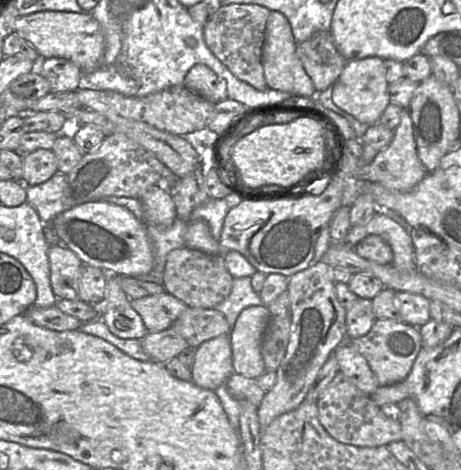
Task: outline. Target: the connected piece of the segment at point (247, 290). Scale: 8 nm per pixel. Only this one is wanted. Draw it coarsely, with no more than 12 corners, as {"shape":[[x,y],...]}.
{"shape":[[251,277],[234,278],[229,296],[214,309],[233,329],[239,314],[263,306]]}

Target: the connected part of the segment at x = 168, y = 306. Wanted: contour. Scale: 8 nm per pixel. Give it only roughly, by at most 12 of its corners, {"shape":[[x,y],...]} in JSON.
{"shape":[[167,291],[130,299],[148,333],[168,329],[188,308]]}

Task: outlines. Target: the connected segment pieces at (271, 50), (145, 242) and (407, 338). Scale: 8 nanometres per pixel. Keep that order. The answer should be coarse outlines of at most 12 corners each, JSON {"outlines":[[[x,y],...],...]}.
{"outlines":[[[271,11],[262,47],[268,88],[315,97],[288,19]],[[104,199],[77,204],[52,226],[84,264],[148,277],[147,225]],[[377,319],[347,343],[381,386],[404,380],[422,349],[419,328]]]}

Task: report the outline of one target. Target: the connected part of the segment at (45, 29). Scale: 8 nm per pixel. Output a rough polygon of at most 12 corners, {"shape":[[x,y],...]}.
{"shape":[[90,12],[18,15],[13,31],[41,59],[83,72],[101,65],[105,39]]}

